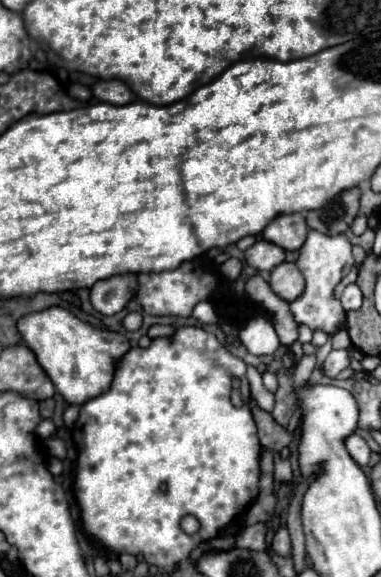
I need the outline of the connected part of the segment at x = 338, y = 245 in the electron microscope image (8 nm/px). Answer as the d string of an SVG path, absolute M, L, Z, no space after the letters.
M309 230L305 244L299 248L297 266L305 276L305 290L295 302L289 302L293 320L297 324L309 326L311 330L323 330L325 334L333 336L345 322L345 310L341 302L335 298L335 286L343 280L349 268L353 268L351 242L345 238L345 234L327 236L319 234L317 230Z

